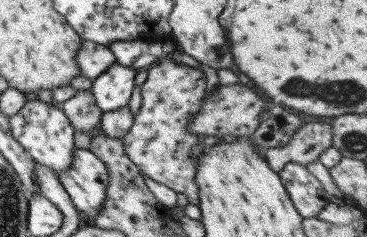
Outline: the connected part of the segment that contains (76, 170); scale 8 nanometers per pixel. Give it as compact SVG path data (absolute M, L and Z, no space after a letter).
M77 147L73 161L72 166L57 177L74 206L94 220L106 198L108 167L93 152Z

